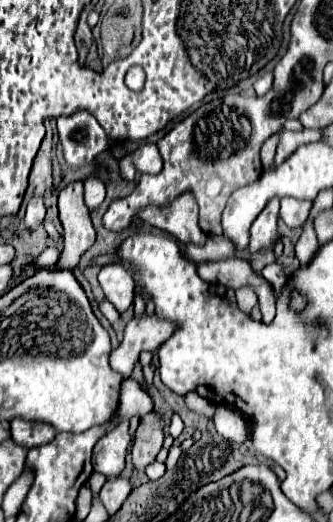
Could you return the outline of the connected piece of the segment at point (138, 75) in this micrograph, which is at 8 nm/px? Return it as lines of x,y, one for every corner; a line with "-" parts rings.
132,66
125,76
126,85
134,90
140,91
145,82
145,73
140,66

